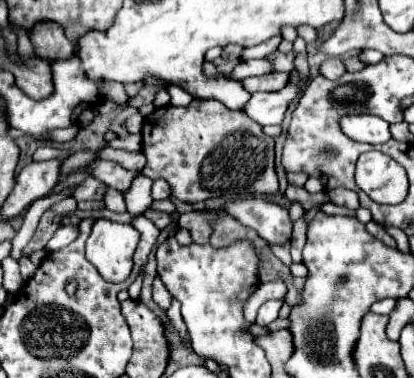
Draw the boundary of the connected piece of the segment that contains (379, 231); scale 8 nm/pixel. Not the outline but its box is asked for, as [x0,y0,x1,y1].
[366,220,396,248]

